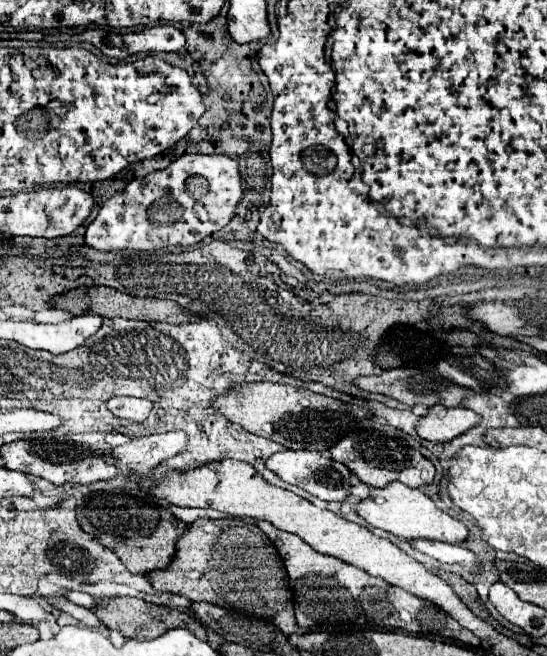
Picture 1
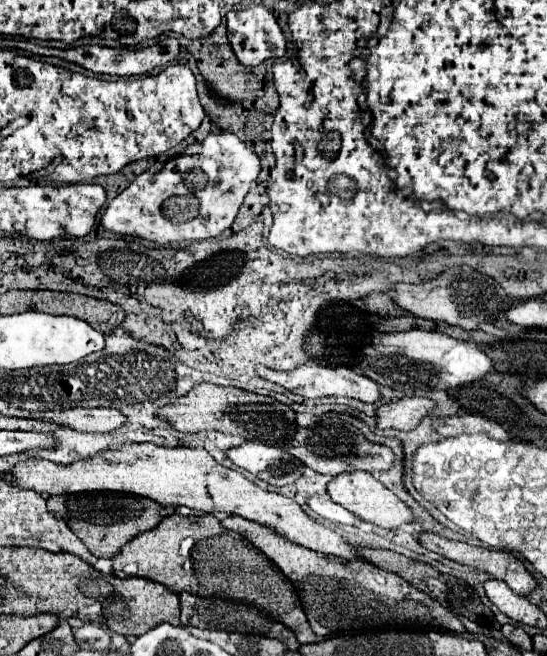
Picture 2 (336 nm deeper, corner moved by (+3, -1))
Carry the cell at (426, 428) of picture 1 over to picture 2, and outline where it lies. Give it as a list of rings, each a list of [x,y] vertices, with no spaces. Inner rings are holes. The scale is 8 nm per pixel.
[[[403,397],[397,403],[385,403],[377,409],[377,427],[413,431],[435,405],[427,397]]]

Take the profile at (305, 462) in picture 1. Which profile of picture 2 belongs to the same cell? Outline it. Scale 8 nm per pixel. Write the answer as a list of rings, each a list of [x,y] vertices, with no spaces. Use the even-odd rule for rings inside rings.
[[[245,441],[241,447],[229,449],[229,459],[253,473],[269,485],[289,485],[303,475],[303,463],[289,455],[285,449],[269,447],[263,443]]]

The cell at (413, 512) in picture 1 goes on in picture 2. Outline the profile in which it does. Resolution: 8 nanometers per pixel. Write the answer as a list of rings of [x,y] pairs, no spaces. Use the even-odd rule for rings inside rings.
[[[353,471],[353,473],[333,477],[333,481],[327,485],[327,491],[337,505],[345,507],[353,515],[373,525],[379,525],[383,529],[397,529],[399,525],[411,523],[415,519],[415,513],[393,491],[389,491],[379,479],[375,479],[371,473],[365,473],[365,471]]]

